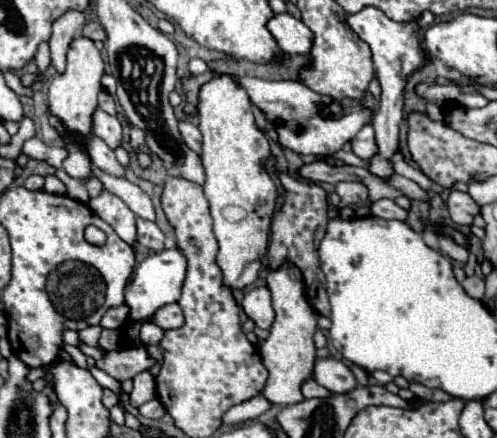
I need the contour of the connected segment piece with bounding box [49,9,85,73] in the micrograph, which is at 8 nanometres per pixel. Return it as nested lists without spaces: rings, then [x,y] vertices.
[[[75,9],[65,11],[61,17],[57,17],[57,21],[53,21],[53,35],[49,39],[49,45],[51,45],[51,63],[55,65],[57,73],[65,71],[67,49],[83,25],[85,25],[85,13]]]

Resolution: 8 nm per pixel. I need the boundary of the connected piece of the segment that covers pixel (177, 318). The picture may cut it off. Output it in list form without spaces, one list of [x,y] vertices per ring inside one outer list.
[[[177,303],[171,305],[163,305],[161,309],[157,309],[157,313],[151,317],[153,323],[157,323],[161,329],[177,329],[183,325],[183,313],[181,307]]]

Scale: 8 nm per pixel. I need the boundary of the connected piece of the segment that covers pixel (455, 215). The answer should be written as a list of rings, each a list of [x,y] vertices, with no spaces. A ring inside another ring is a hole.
[[[451,189],[449,191],[449,199],[447,199],[447,207],[451,213],[451,219],[455,225],[471,225],[473,217],[479,213],[479,205],[469,197],[469,193]]]

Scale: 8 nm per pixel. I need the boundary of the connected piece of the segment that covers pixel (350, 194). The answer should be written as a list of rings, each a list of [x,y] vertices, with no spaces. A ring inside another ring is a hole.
[[[337,183],[335,191],[341,197],[343,205],[361,205],[361,203],[367,203],[369,199],[367,189],[361,183]]]

